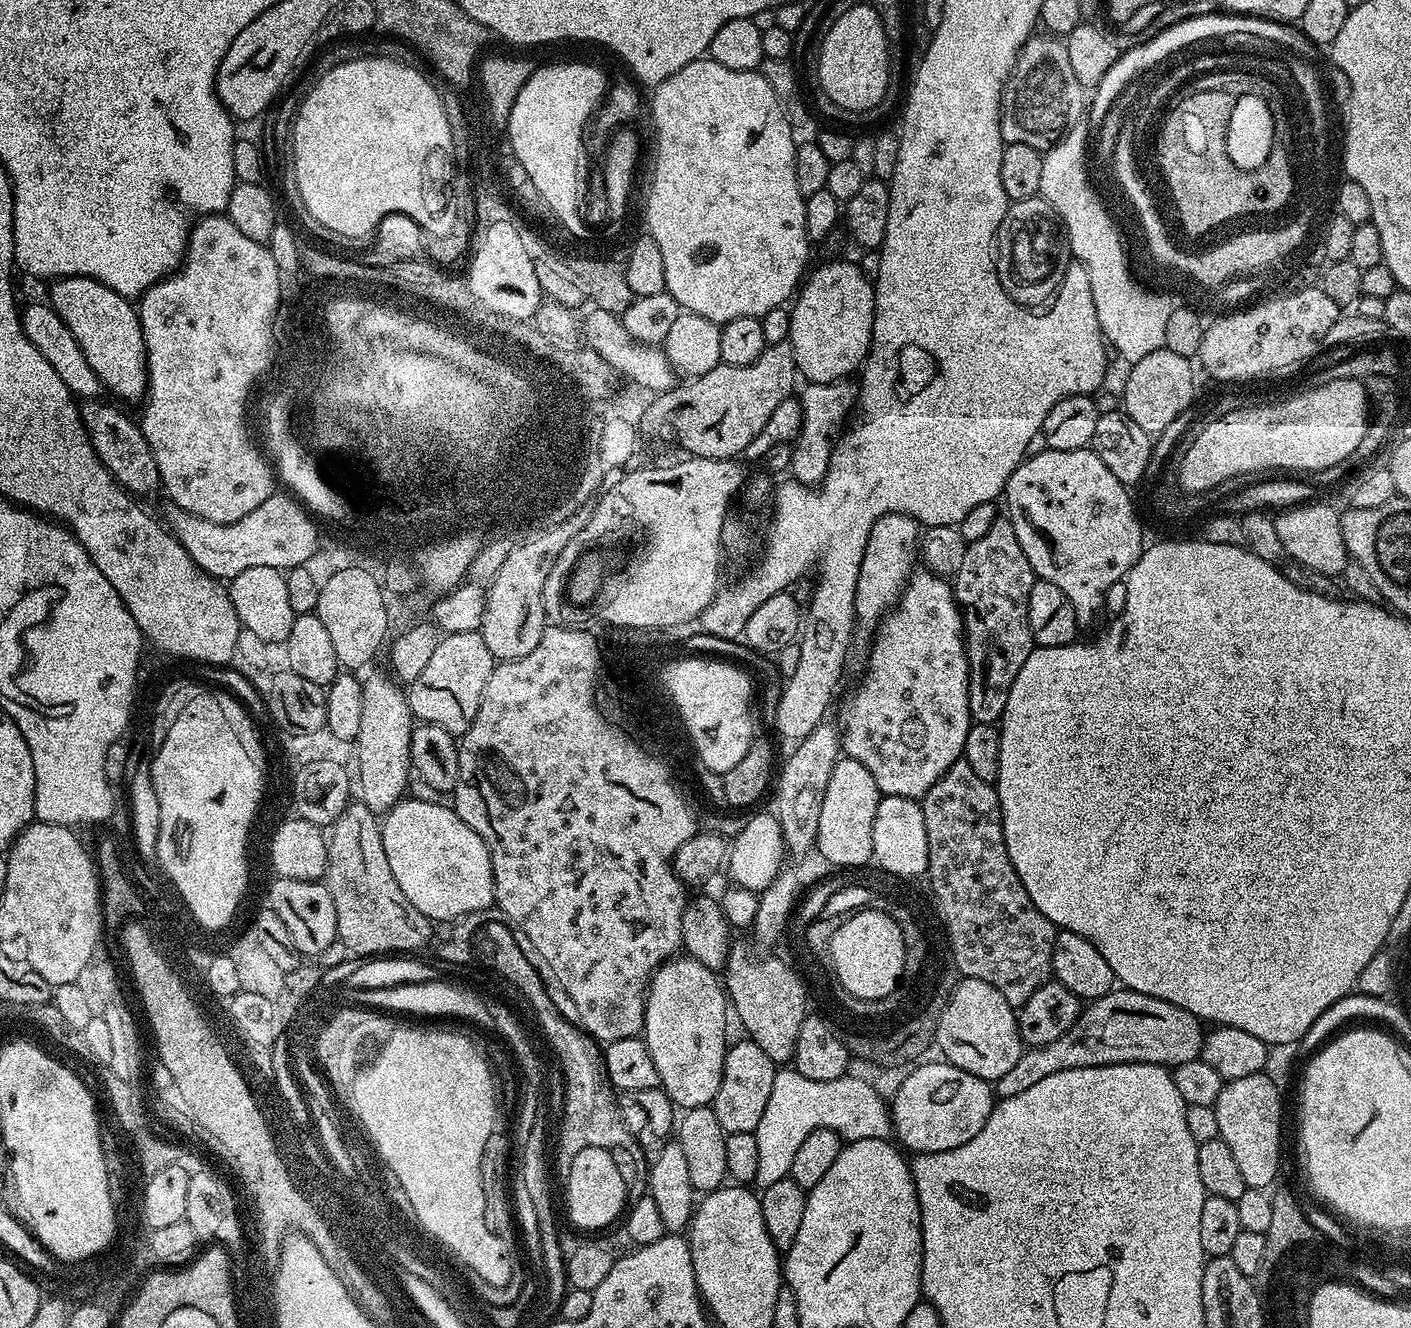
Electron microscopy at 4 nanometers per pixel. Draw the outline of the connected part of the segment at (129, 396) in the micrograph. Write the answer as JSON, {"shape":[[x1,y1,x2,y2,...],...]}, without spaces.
{"shape":[[62,276,53,284,52,308,74,334,101,385,124,400,143,401,148,390,148,351,137,305,94,278]]}

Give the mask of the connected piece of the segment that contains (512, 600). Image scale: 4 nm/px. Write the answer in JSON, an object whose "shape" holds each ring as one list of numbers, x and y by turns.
{"shape":[[582,516,573,524,561,523,560,527,548,527,547,531,536,532,536,535,528,537,524,544,512,552,507,562,500,566,487,585,479,631,493,661,517,660,530,654,530,650,538,646,546,627,544,587,550,574,550,566,554,566,566,542,570,542,573,534,577,533,587,520]]}

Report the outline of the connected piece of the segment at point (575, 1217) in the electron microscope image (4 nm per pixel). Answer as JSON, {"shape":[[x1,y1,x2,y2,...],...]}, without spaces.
{"shape":[[606,1148,578,1150,566,1166,562,1200,568,1203,569,1218,580,1228,604,1228,619,1216,621,1219,626,1208,626,1186,622,1186,621,1173,613,1153]]}

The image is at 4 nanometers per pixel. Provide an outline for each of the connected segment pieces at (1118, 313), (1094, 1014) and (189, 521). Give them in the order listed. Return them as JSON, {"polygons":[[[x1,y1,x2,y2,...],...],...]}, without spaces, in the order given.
{"polygons":[[[1081,118,1072,124,1063,139,1043,153,1039,195,1051,205,1063,224,1071,255,1086,266,1099,328,1103,330,1105,339,1114,352,1116,350,1126,363,1133,365,1163,347,1169,315,1148,289,1130,276,1119,227,1102,204,1103,199,1084,182,1089,132,1087,121]],[[1123,986,1117,987,1115,990,1107,992,1102,998,1091,1001,1081,1011,1080,1017,1074,1022,1074,1026,1070,1026,1070,1030,1066,1034,1062,1034,1062,1038,1058,1038,1058,1042,1050,1042,1041,1048,1028,1048,1020,1055,1018,1062,1014,1062,1014,1067,1007,1074,1002,1074,1002,1078,998,1078,994,1082,994,1092,1000,1100,1006,1098,1014,1098,1014,1094,1022,1094,1022,1090,1030,1090,1030,1086,1042,1082,1042,1078,1050,1078,1050,1074,1058,1074,1058,1070,1063,1068,1085,1068,1086,1066,1098,1066,1099,1064,1163,1064,1165,1068,1171,1070,1182,1066,1182,1062,1194,1062,1201,1059,1204,1051,1204,1038,1206,1035,1205,1025,1197,1016,1190,1014,1190,1010,1182,1010,1182,1006,1174,1006,1174,1002,1166,1002,1162,998,1154,998,1150,994,1142,994,1135,992]],[[277,491,258,510,250,510,246,518,238,518,233,524,210,522,190,514,171,502,165,503,162,520,177,542,190,554,192,561,221,582,231,582,242,571,254,566,270,566,289,570,305,564,321,547,320,532,312,512,287,491]]]}

